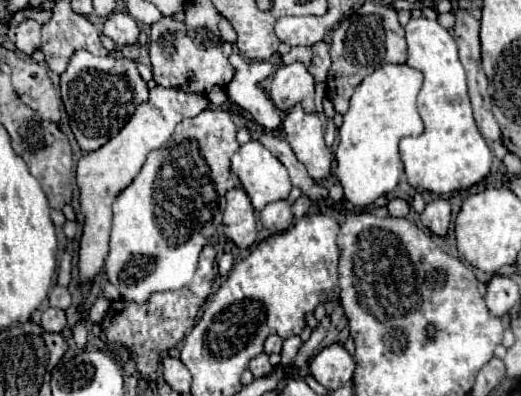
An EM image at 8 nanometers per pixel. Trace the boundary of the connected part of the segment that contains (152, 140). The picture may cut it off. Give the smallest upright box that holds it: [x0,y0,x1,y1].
[77,87,207,301]

